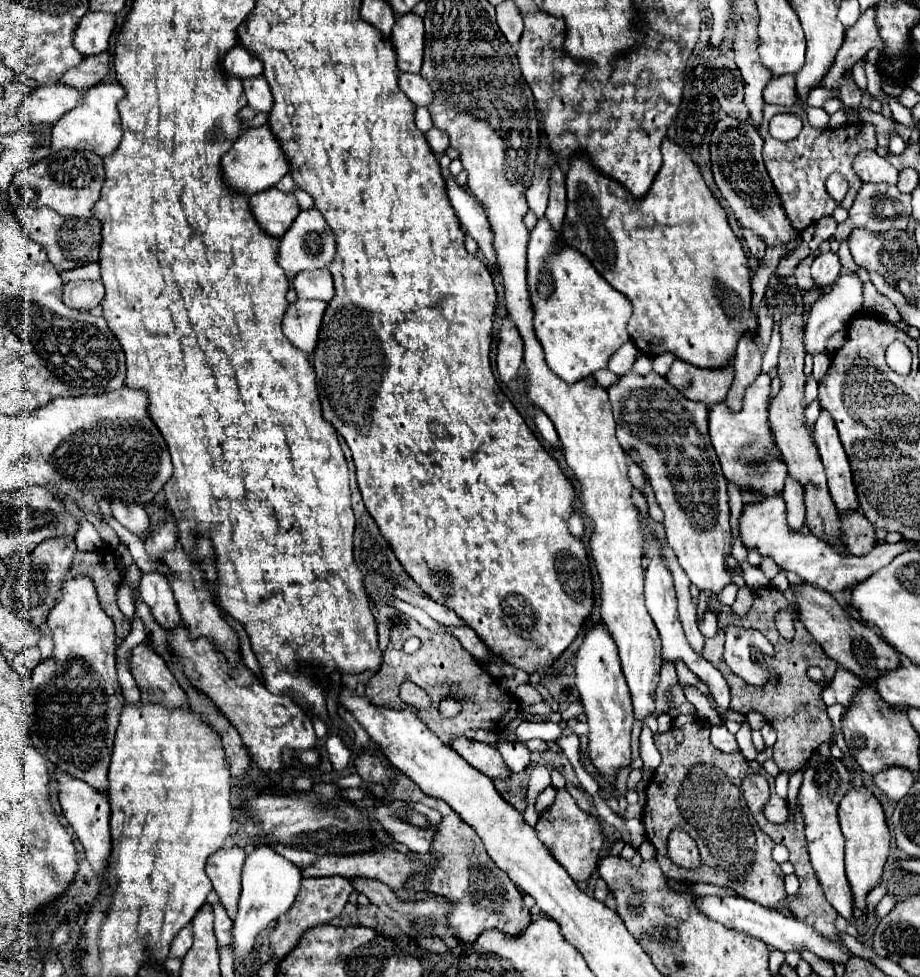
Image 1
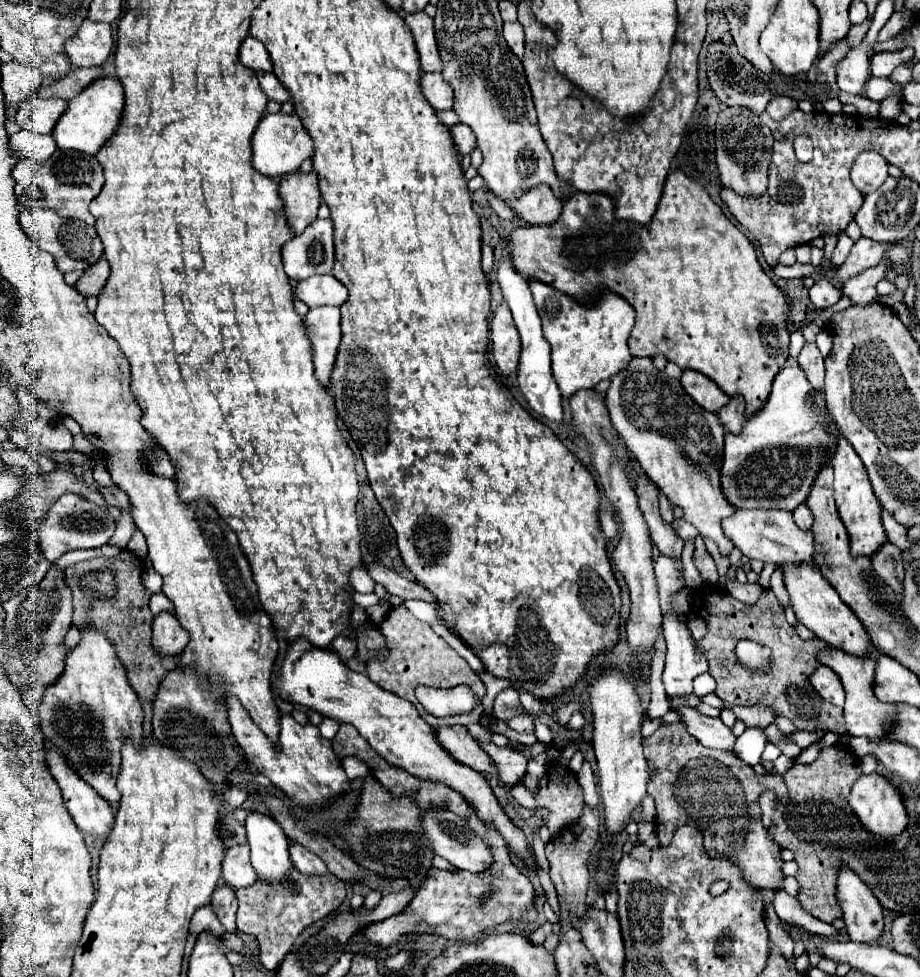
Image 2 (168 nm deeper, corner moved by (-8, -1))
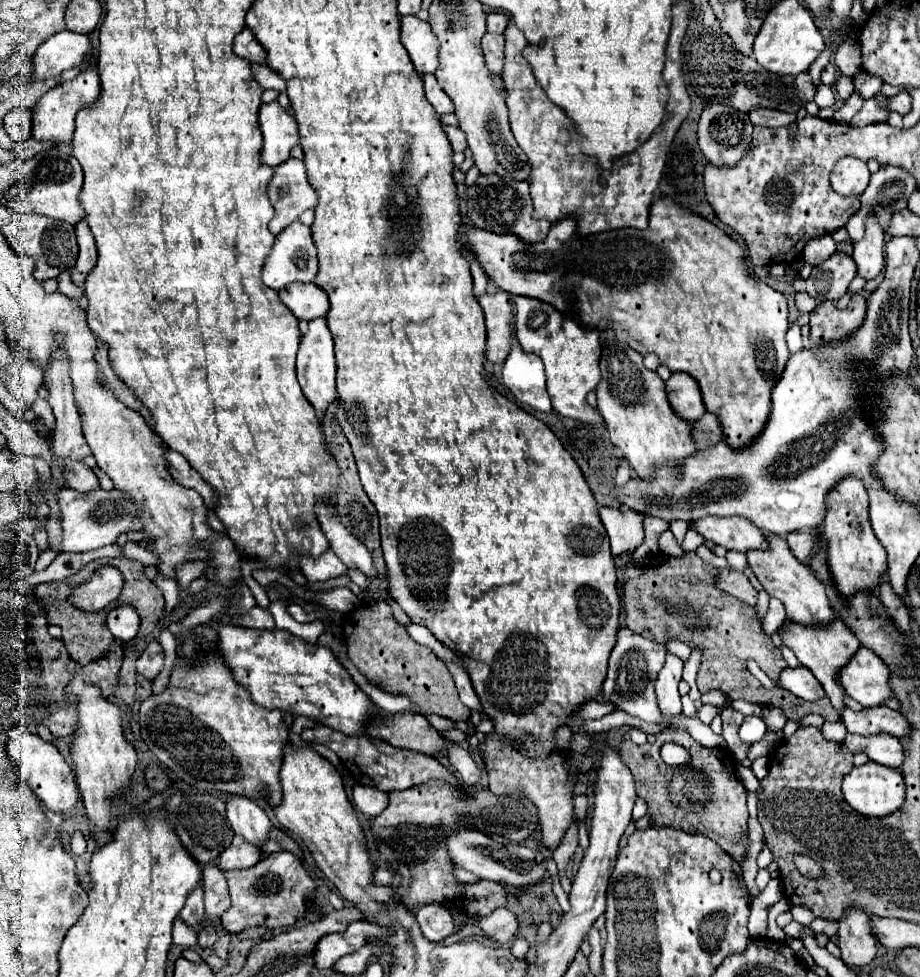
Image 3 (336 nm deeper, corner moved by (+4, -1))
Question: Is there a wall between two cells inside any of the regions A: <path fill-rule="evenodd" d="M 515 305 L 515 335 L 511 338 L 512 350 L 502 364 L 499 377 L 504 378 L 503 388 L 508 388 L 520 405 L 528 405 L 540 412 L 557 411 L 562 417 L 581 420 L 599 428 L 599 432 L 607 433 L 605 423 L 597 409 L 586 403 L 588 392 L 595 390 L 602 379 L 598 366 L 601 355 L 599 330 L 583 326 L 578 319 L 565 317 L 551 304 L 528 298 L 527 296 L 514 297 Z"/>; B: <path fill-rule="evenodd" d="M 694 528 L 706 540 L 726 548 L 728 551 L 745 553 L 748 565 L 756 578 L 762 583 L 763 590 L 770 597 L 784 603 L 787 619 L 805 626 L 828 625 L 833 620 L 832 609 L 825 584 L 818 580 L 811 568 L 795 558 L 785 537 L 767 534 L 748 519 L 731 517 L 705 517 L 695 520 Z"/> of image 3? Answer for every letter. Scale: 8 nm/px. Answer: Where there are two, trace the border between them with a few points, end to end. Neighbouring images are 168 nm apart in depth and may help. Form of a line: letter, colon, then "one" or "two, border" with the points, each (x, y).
A: two, border (515, 336), (518, 345), (524, 351), (535, 353), (541, 359), (546, 390), (554, 409)
B: two, border (768, 534), (766, 536), (767, 547), (765, 549), (749, 549), (745, 553)

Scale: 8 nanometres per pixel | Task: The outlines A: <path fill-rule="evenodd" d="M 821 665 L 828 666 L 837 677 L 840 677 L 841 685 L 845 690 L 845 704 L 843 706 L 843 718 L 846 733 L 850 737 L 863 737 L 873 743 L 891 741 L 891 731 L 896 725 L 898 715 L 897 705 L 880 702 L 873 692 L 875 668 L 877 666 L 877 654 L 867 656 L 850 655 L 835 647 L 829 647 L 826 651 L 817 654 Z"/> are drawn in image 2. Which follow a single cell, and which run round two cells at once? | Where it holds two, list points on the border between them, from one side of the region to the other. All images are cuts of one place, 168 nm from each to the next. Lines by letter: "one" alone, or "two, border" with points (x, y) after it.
A: one

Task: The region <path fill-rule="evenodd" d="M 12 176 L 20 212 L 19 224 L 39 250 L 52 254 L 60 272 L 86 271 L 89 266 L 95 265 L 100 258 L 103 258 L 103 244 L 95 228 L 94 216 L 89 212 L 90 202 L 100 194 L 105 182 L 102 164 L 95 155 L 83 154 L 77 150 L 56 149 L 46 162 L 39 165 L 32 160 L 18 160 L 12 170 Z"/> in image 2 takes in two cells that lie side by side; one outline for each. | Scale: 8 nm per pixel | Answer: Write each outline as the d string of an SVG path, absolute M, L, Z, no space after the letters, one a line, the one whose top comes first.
M56 149L46 162L39 165L32 160L18 160L12 176L20 214L24 208L54 210L63 218L77 218L95 225L89 205L100 194L105 182L102 164L95 155L83 154L77 150Z
M26 208L19 216L19 224L39 250L52 254L60 272L86 271L89 266L95 265L100 258L103 258L104 248L95 225L77 218L63 218L54 210L26 210Z

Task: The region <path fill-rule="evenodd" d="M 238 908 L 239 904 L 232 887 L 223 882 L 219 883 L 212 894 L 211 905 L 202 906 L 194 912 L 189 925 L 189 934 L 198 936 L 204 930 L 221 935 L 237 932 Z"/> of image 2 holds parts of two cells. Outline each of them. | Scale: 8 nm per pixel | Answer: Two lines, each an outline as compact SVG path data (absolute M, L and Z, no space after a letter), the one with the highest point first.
M219 883L212 894L211 905L225 933L237 932L237 910L239 908L235 891L226 883Z
M212 905L202 906L194 912L189 925L189 934L198 936L201 932L212 931L215 934L225 935L223 926L212 908Z

